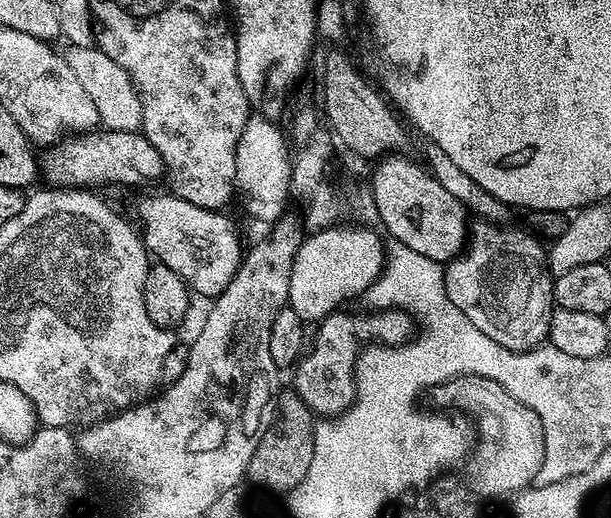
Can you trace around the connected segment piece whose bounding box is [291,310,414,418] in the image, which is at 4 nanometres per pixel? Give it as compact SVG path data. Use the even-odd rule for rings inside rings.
M345 310L329 313L323 320L315 325L316 333L311 333L310 343L306 351L294 365L291 373L295 394L302 398L302 402L320 418L335 418L341 416L352 401L356 398L356 358L362 351L362 346L395 346L407 344L414 336L414 320L403 310L372 310L369 316L354 316Z

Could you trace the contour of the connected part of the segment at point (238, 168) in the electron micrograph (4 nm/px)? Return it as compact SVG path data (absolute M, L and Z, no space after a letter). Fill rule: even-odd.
M263 114L249 115L246 127L242 130L242 138L238 138L236 161L234 162L234 178L236 179L235 195L240 196L240 204L256 220L265 226L271 226L285 215L289 209L288 195L293 195L292 163L290 152L280 134L275 119Z

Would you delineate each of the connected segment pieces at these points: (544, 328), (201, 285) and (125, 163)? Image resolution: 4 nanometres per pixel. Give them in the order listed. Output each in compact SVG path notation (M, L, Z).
M477 219L469 227L466 247L459 256L447 261L446 294L486 338L494 338L506 350L529 352L548 339L554 311L552 285L545 249L536 245L531 231L513 226L491 224Z
M144 196L136 204L136 216L140 219L139 235L145 249L156 255L155 259L188 284L193 293L215 298L230 286L242 259L240 232L232 220L220 210L199 208L183 200L181 196Z
M93 130L83 134L72 134L67 138L51 145L48 152L39 161L38 168L49 180L49 185L60 190L88 190L92 184L148 184L165 175L166 165L158 150L144 136L143 131L139 132L109 132L107 130Z

